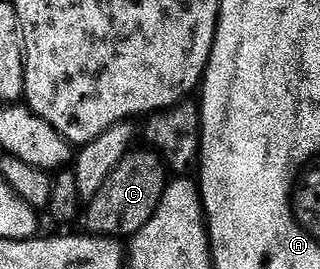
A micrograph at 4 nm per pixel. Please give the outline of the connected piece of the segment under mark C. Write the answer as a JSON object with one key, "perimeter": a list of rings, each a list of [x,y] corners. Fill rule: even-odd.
{"perimeter":[[[147,151],[148,153],[135,152],[128,152],[127,156],[121,159],[121,163],[117,163],[117,167],[111,172],[109,179],[105,179],[101,191],[97,191],[95,198],[86,206],[86,232],[90,236],[130,239],[135,236],[137,231],[141,231],[141,227],[145,227],[145,223],[149,223],[149,219],[153,219],[153,211],[157,211],[157,203],[161,203],[161,195],[169,180],[169,170],[163,164],[163,159],[158,153],[154,151]]]}

